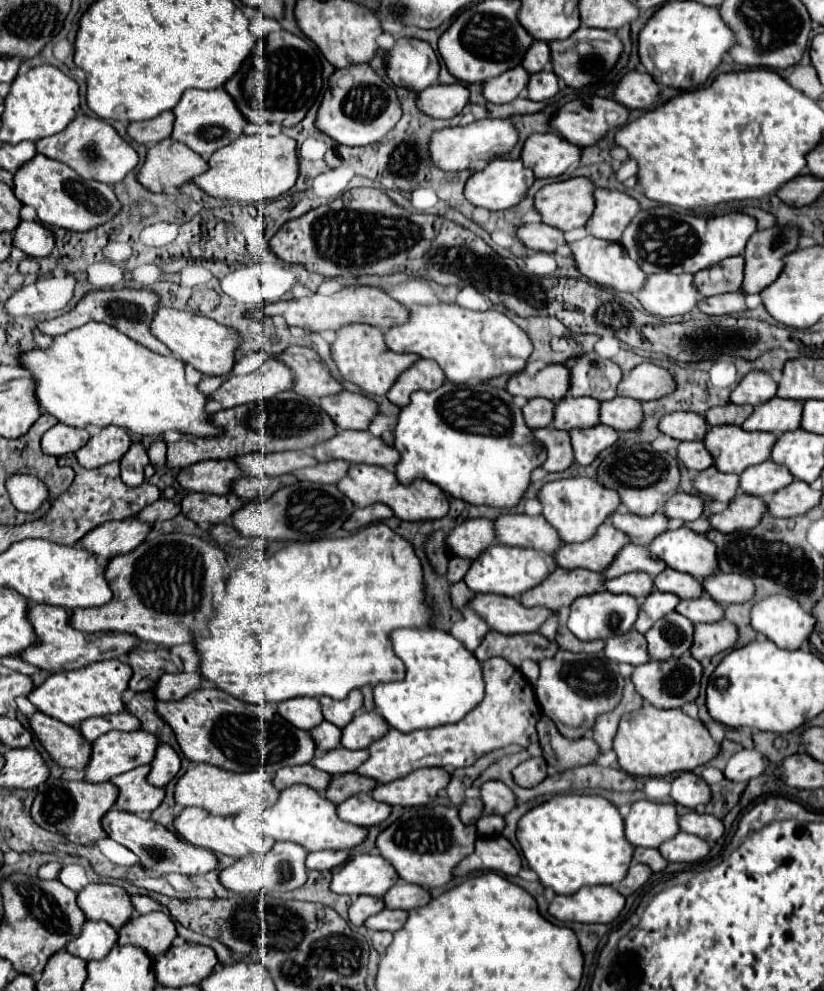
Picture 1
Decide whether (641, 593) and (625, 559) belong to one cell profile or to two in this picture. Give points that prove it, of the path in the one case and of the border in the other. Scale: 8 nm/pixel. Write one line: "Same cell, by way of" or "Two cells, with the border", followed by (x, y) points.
Two cells, with the border (604, 580), (614, 579), (620, 577), (621, 575), (624, 575), (625, 573), (632, 573), (635, 571), (649, 573), (649, 575), (652, 576)

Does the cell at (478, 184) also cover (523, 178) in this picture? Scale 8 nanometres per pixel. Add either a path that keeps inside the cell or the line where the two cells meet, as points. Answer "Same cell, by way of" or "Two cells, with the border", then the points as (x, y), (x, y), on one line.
Same cell, by way of (500, 182)

